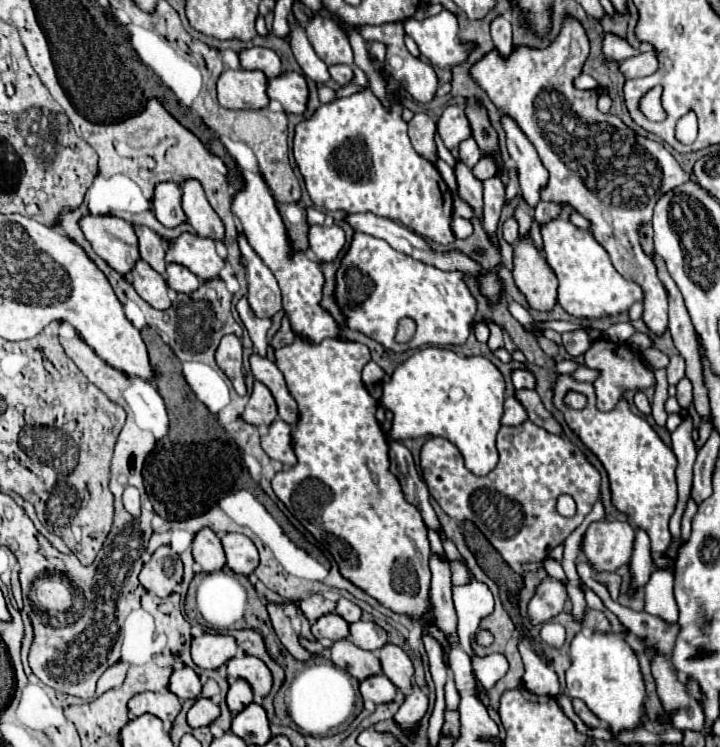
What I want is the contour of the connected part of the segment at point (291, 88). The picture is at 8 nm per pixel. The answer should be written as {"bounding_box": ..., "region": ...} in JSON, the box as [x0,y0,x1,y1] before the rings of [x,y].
{"bounding_box":[268,72,308,114],"region":[[[282,72],[276,78],[268,78],[268,96],[272,100],[278,100],[284,112],[302,114],[308,100],[306,80],[298,72]]]}

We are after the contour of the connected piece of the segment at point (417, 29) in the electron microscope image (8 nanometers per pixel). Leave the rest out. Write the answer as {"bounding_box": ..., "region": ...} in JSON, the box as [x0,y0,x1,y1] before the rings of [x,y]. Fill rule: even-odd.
{"bounding_box":[404,10,468,68],"region":[[[448,10],[424,20],[410,18],[404,22],[404,30],[418,44],[420,54],[426,56],[434,66],[452,68],[468,54],[468,46],[458,42],[456,16]]]}

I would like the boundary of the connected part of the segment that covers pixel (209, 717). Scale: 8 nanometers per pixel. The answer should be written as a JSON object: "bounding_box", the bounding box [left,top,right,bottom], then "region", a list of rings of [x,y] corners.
{"bounding_box":[188,698,220,728],"region":[[[198,698],[194,706],[188,710],[188,724],[192,728],[208,726],[218,718],[218,714],[220,714],[220,708],[214,702],[210,702],[208,698]]]}

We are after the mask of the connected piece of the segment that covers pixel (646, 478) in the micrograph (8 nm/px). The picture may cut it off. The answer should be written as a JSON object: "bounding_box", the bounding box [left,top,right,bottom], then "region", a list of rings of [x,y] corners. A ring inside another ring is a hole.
{"bounding_box":[552,374,676,558],"region":[[[558,374],[554,380],[554,394],[552,394],[554,406],[562,412],[568,428],[582,440],[582,444],[602,462],[606,468],[608,480],[610,480],[610,492],[612,492],[612,504],[624,512],[628,518],[632,518],[632,524],[644,530],[650,538],[650,552],[654,558],[658,558],[670,544],[670,532],[668,532],[668,520],[676,506],[676,460],[674,452],[658,438],[658,434],[650,428],[650,424],[632,414],[630,404],[626,398],[620,398],[620,402],[614,406],[612,412],[600,412],[596,408],[596,394],[594,384],[590,382],[578,382],[572,374]],[[568,390],[576,390],[588,396],[588,404],[582,410],[566,408],[562,398]]]}

